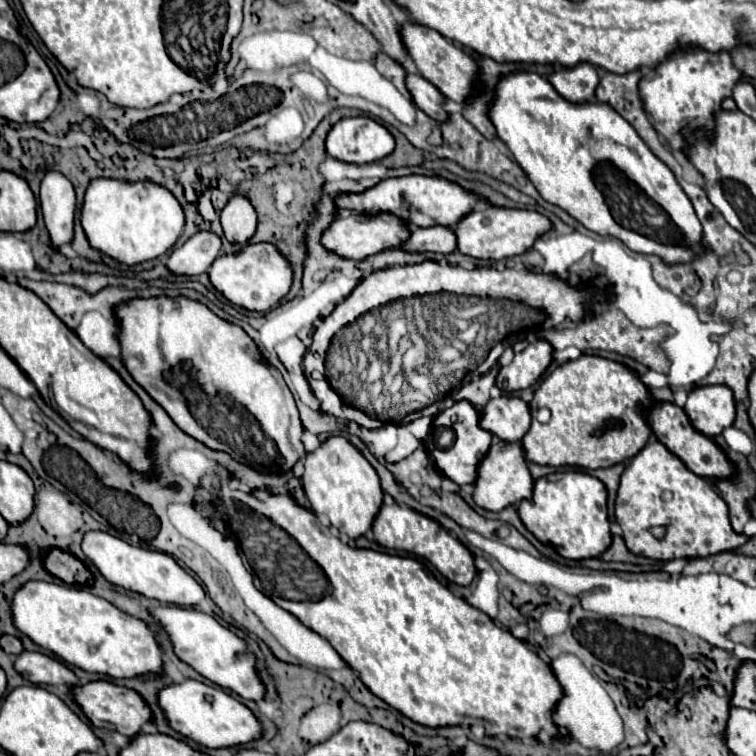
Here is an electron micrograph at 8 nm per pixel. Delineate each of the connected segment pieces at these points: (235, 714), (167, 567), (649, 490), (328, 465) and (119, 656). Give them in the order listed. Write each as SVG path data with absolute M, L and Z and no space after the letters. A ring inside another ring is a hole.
M187 678L181 684L171 684L161 688L157 694L157 702L165 712L167 724L175 732L207 748L229 748L229 746L251 742L261 736L259 720L253 716L253 712L247 706L231 698L225 690L207 686L197 680Z
M85 532L81 550L105 576L105 580L125 590L139 592L147 598L155 598L159 602L169 602L177 606L197 606L205 598L205 590L201 588L201 584L195 578L191 578L169 554L147 550L141 546L131 546L107 532Z
M661 442L647 444L623 470L621 484L617 490L615 500L615 520L623 528L623 540L625 546L635 556L645 556L653 560L675 560L675 558L705 558L711 554L735 550L741 544L745 544L747 536L737 534L731 528L727 504L723 498L715 492L715 488L701 476L693 474L677 456L673 456ZM649 526L667 526L667 536L663 540L657 540L649 534Z
M343 436L329 438L321 444L321 448L305 456L305 474L301 484L307 500L311 502L311 510L315 514L325 514L333 528L345 532L353 540L371 528L383 504L383 490L377 472Z
M29 580L15 592L11 614L19 632L29 636L43 650L49 650L81 670L107 674L111 678L133 678L163 668L161 650L147 624L87 590Z

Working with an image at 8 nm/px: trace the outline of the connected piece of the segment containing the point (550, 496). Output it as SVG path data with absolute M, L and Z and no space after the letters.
M555 472L535 480L533 496L523 500L517 508L525 528L543 544L559 548L557 554L569 560L599 558L609 544L609 516L607 490L601 480L585 472Z

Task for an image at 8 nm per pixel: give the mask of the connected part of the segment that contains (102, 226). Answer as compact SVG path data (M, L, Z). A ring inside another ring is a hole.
M97 178L89 184L81 210L81 226L91 248L127 266L165 254L177 242L183 224L185 216L177 198L153 182L131 184L125 180Z

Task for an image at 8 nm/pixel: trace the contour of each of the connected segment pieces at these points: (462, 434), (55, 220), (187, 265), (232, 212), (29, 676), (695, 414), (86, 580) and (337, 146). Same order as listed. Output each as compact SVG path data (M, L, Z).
M455 402L449 410L439 414L431 426L429 436L425 438L425 448L431 452L437 468L457 482L459 486L463 484L473 484L477 478L477 464L485 458L489 446L491 446L491 432L485 432L479 426L479 412L467 402Z
M47 172L41 182L41 212L49 230L53 250L73 242L75 220L75 190L73 184L59 172Z
M197 232L181 248L173 250L167 270L177 276L203 274L221 252L221 240L213 232Z
M233 196L221 210L223 234L233 244L247 244L257 228L255 208L245 196Z
M23 650L21 654L15 656L13 668L27 682L33 682L33 684L67 684L67 686L79 684L75 674L69 668L65 668L59 660L41 652Z
M721 384L695 388L689 392L685 414L697 432L713 438L735 420L733 392Z
M51 548L45 556L43 556L43 568L55 576L61 578L67 584L91 584L91 572L87 570L87 566L77 560L75 556L71 556L69 552L63 552L59 548Z
M343 118L327 134L325 150L331 158L349 162L349 164L367 164L377 162L389 156L395 148L395 140L389 130L367 118Z

